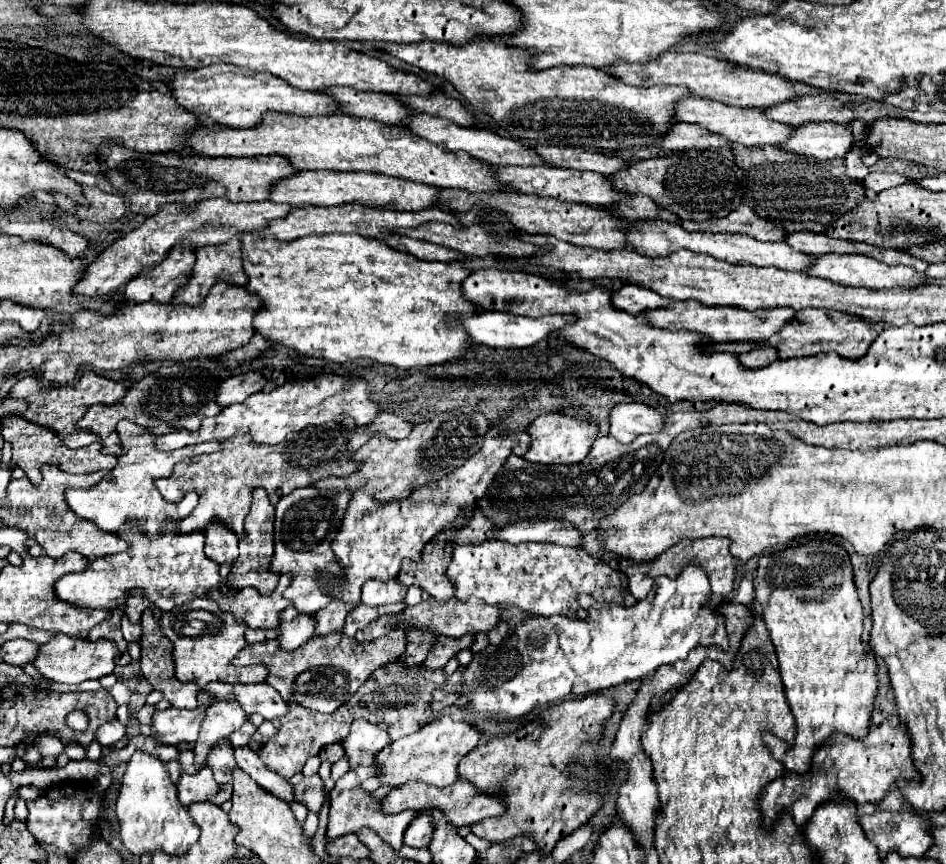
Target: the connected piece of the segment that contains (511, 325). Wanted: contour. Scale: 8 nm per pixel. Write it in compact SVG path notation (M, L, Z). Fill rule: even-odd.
M479 311L473 317L467 317L463 321L463 329L471 337L475 345L485 345L493 349L523 349L539 343L541 339L549 337L553 331L573 323L573 317L541 317L541 319L529 319L529 317L513 317L513 313L489 313Z

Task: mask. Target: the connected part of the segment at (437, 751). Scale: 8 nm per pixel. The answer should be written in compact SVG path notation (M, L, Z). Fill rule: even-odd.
M443 715L443 717L423 725L409 737L389 743L377 755L377 761L383 765L379 769L379 773L385 775L383 783L389 783L393 787L399 787L407 781L423 781L423 783L437 785L437 787L449 787L459 779L459 775L457 775L459 761L471 749L475 749L481 739L483 739L483 733L477 725L471 725L469 721L463 721L463 719L455 721L449 715Z

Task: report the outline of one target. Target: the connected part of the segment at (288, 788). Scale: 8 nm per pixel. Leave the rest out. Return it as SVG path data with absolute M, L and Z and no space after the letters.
M235 747L235 757L237 757L239 767L241 767L255 783L259 783L263 789L271 791L273 795L281 797L281 799L287 801L287 803L295 801L293 785L289 783L289 779L281 777L277 771L273 771L269 765L265 765L249 747Z

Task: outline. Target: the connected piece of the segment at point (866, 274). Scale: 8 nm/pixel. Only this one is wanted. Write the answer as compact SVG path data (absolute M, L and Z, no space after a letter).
M827 253L827 255L817 255L813 265L805 269L809 277L821 277L829 279L833 283L841 285L857 285L857 287L869 287L869 289L889 289L889 287L917 287L927 281L925 273L917 273L913 267L897 265L889 267L883 265L881 261L875 261L865 255L839 255L839 253Z

